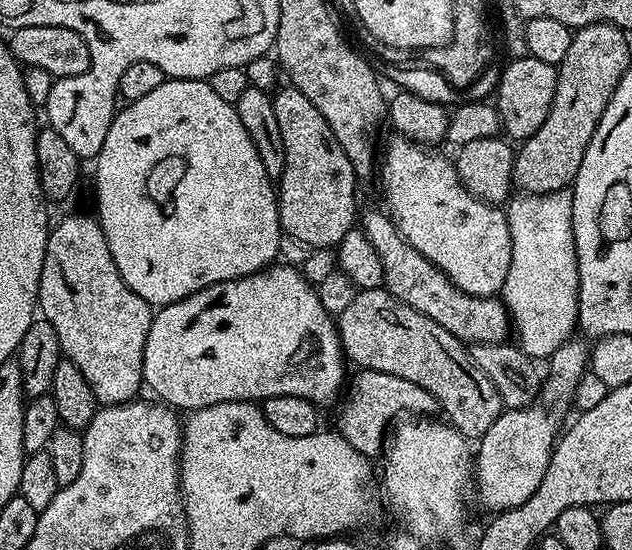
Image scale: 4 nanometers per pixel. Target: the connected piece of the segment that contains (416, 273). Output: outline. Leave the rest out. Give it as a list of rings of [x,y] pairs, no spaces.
[[[362,209],[359,214],[359,228],[371,240],[375,247],[375,252],[379,252],[379,260],[383,263],[383,276],[385,277],[384,289],[395,295],[401,302],[405,302],[415,312],[423,312],[423,316],[431,316],[447,332],[451,332],[456,338],[460,338],[466,344],[475,342],[503,342],[510,337],[511,319],[505,303],[500,297],[492,298],[472,298],[467,292],[460,290],[445,273],[431,260],[427,260],[411,244],[407,244],[405,239],[397,232],[397,227],[393,225],[388,213],[381,210]]]

